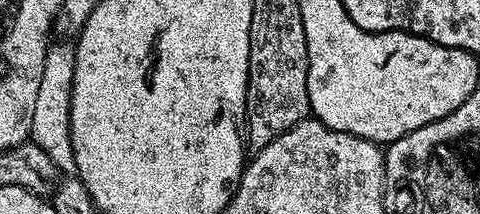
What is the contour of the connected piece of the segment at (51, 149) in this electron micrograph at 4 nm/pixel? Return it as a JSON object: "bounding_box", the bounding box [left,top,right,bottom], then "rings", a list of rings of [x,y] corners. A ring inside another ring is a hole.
{"bounding_box":[29,42,76,175],"rings":[[[71,42],[51,44],[46,52],[44,76],[40,79],[40,92],[38,98],[36,98],[36,108],[33,111],[33,123],[29,136],[31,144],[40,147],[56,163],[59,172],[66,175],[73,174],[76,171],[70,133],[73,75],[75,75],[74,45]]]}

